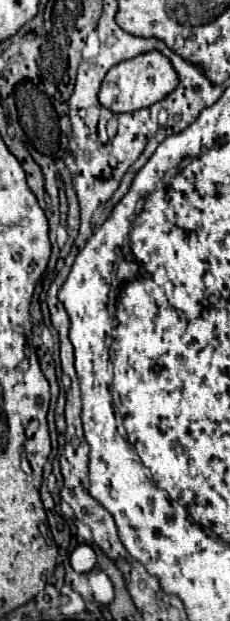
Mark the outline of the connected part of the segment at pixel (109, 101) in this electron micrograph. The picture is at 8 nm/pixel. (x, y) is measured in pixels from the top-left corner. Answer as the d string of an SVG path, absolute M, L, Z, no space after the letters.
M149 51L133 59L121 61L109 69L109 73L105 75L101 83L99 103L111 109L113 113L129 113L129 111L137 111L165 99L171 91L177 89L177 85L179 85L179 79L171 61L159 51Z

